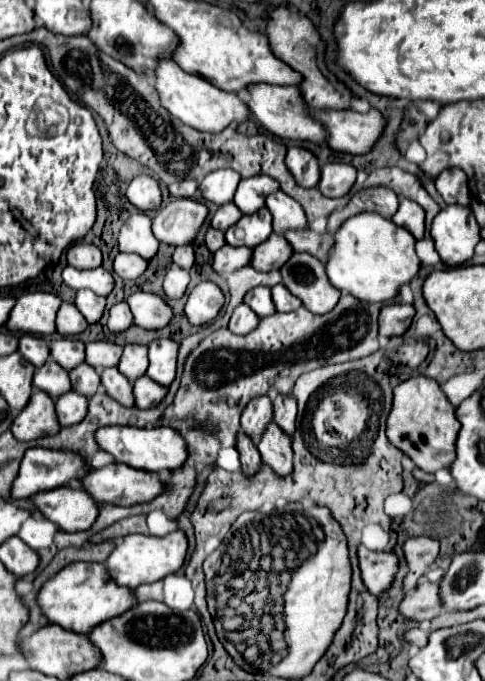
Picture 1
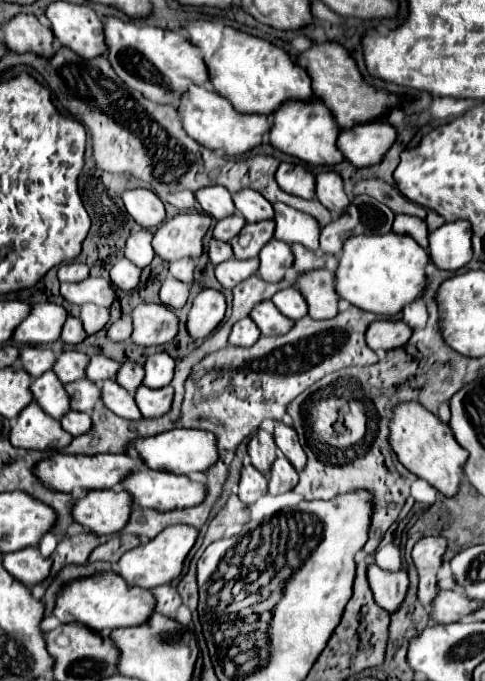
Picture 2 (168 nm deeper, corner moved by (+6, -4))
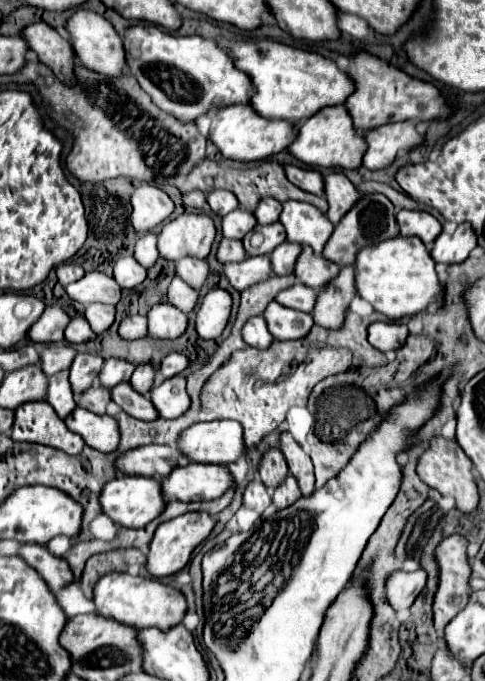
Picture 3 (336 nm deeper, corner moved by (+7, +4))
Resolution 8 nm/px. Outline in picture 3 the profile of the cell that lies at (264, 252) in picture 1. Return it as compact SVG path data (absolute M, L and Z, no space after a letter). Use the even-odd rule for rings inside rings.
M284 241L280 243L272 253L270 253L270 263L272 263L272 271L276 275L290 275L294 271L294 261L300 253L300 245L298 243L290 243Z

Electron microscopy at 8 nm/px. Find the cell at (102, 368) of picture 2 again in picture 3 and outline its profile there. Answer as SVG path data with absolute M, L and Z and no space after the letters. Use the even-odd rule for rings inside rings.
M110 357L110 359L104 361L98 377L100 377L100 383L110 389L110 387L118 385L118 381L128 381L128 377L130 377L132 371L134 371L134 367L128 361Z

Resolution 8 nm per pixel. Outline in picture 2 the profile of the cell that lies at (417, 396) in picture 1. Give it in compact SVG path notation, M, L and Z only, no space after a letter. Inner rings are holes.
M409 401L399 403L391 421L391 447L399 461L419 479L425 479L445 497L455 497L463 477L463 465L467 461L467 451L457 445L449 425L441 423L437 415L429 413L421 403Z

